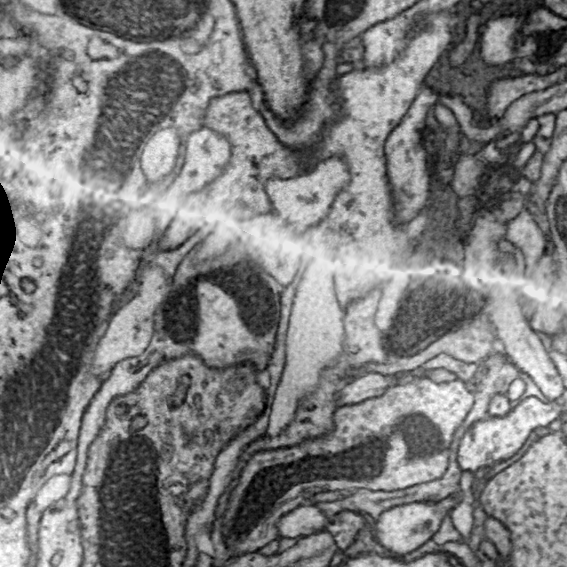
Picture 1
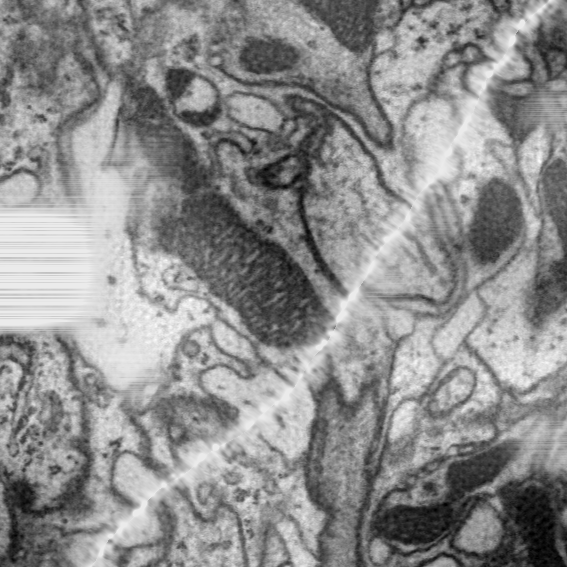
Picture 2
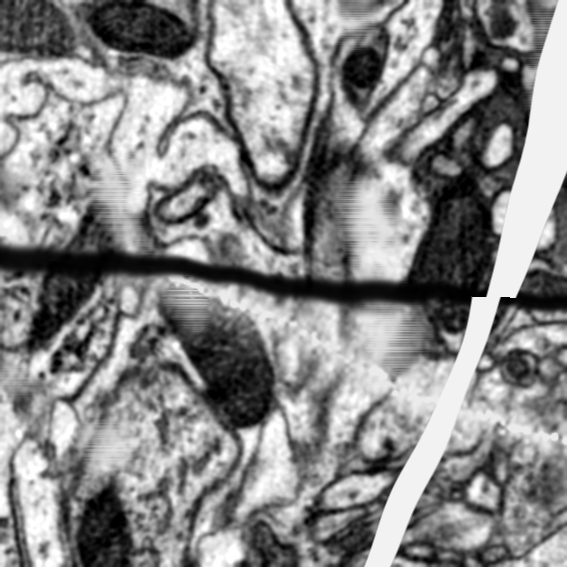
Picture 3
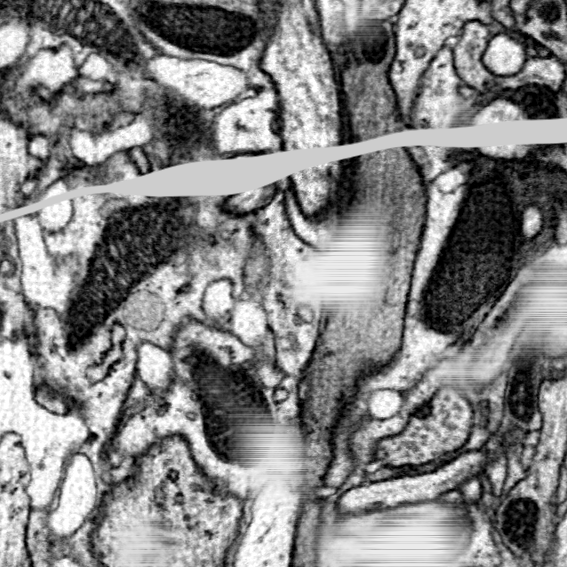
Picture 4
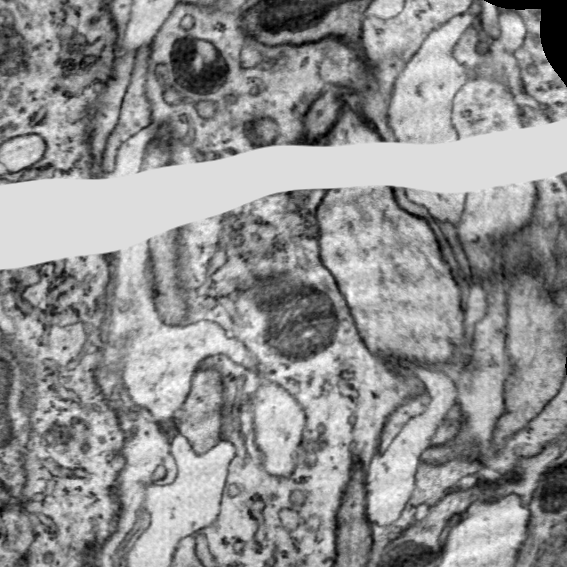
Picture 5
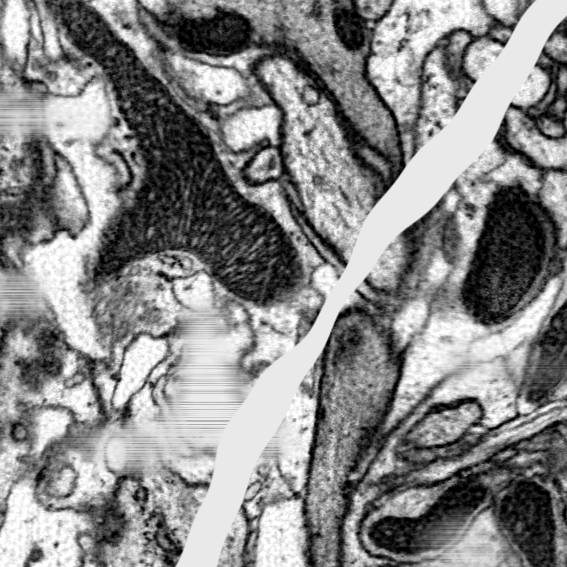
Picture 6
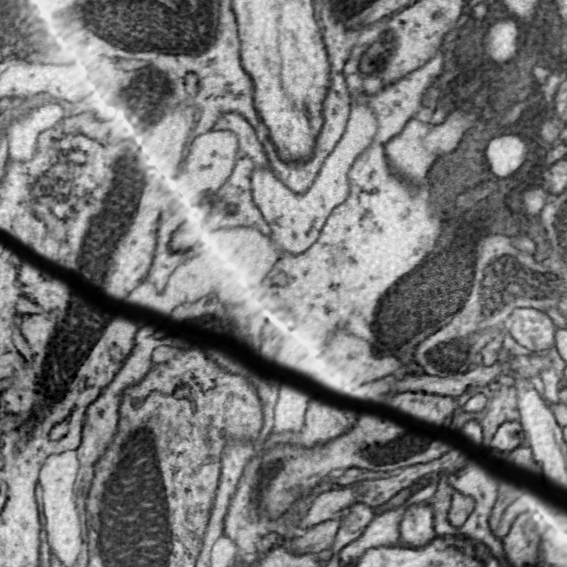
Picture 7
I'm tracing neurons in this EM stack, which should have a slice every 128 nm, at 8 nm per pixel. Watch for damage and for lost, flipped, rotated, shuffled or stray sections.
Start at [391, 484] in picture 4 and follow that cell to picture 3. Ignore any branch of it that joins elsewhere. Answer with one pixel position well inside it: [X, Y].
[361, 489]

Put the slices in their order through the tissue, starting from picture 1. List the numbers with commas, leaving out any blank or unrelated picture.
1, 7, 3, 4, 6, 2, 5

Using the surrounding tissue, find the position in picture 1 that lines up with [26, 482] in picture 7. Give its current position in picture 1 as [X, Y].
[21, 497]

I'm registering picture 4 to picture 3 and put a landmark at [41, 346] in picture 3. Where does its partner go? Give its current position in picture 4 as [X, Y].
[54, 390]

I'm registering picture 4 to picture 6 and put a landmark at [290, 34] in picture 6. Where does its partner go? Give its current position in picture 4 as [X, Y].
[309, 36]

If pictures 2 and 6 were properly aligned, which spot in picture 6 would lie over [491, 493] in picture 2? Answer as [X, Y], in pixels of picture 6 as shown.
[488, 505]

